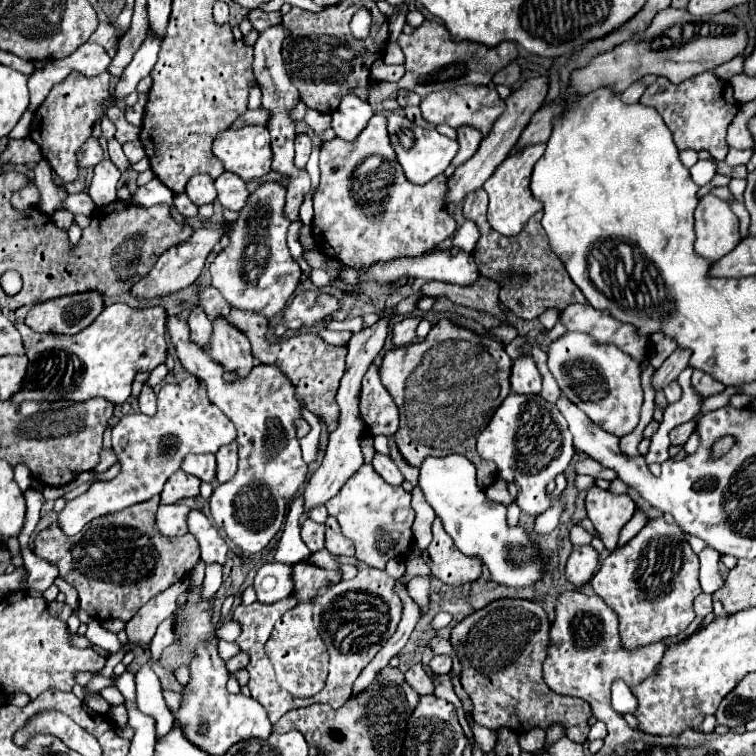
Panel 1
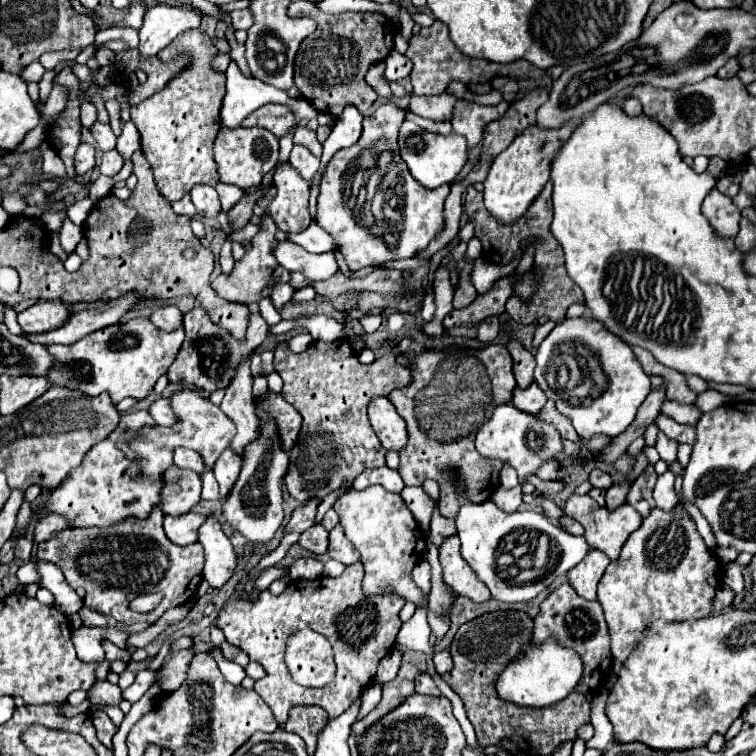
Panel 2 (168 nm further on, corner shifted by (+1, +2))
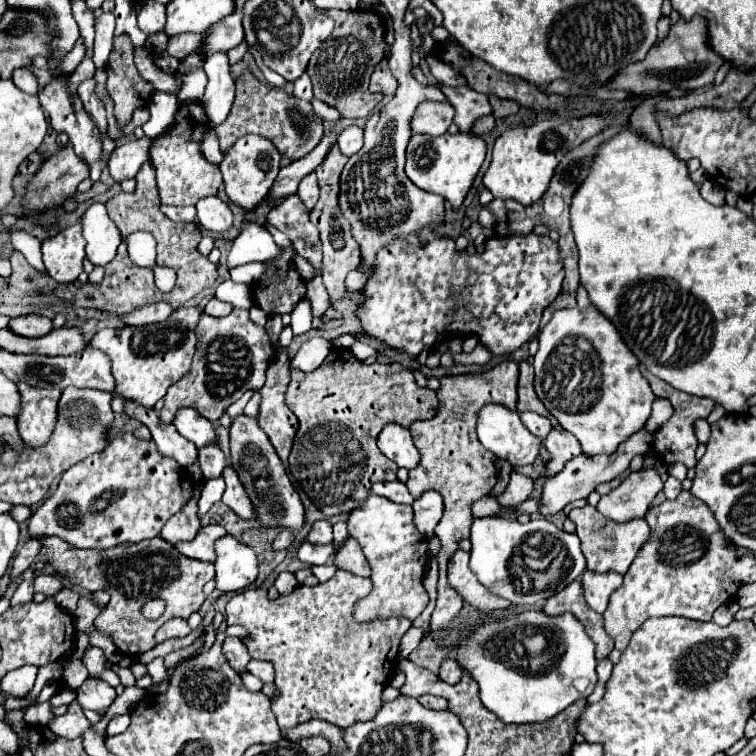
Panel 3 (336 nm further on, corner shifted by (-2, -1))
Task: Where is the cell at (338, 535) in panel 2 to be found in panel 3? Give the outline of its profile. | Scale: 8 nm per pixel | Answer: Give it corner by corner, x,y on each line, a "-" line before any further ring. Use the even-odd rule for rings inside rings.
354,538
346,540
344,546
336,552
334,564
336,564
336,568
346,570
346,572
352,572
352,574
356,574
356,576
364,576
364,578
370,576
368,560
366,560
360,544
358,544

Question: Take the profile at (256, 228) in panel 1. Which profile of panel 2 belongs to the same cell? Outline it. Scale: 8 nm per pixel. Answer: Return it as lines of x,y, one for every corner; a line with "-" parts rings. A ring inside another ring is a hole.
265,211
261,215
261,223
259,223
259,231
257,235
251,239
251,249
245,253
243,259
235,261
235,267
229,275
221,273
211,285
215,287
217,295
221,295
223,299
229,299
229,301
235,301
235,303
259,303
263,297
269,297
271,291
273,291
273,285
275,285
275,279
273,279
273,271
277,269
277,259
273,255
273,247
277,245
277,239
275,239
275,233
277,233
277,225
275,221
271,219
271,215

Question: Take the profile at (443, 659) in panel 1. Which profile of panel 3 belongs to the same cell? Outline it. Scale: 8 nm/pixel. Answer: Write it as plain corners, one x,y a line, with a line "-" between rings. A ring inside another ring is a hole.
448,658
448,660
442,662
440,678
442,678
446,684
458,684
460,678
462,678
462,670
456,666
456,662
452,662
452,660

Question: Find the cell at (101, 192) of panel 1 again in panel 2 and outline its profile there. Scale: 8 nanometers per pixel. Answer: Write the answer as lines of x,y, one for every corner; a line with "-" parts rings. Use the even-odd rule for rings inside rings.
115,149
103,153
103,161
101,161
101,165
99,165
101,175
115,177
115,175
121,171
121,167
123,167
123,159
121,159
121,155
119,155

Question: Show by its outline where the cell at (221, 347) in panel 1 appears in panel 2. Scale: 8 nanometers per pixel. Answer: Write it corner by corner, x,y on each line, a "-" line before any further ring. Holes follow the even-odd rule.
243,359
237,365
235,375
227,385
227,391
221,403
221,411
225,411
225,415
229,415
237,425
237,435
231,441
231,449
237,451
239,455
243,447
257,437
257,431
259,431
259,419
255,415
255,399
251,393
253,377
251,377
249,363
251,359

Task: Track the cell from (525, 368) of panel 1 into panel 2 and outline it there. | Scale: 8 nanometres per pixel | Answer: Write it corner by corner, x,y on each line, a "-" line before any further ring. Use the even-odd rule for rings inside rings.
533,381
527,389
515,387
515,391
513,391
513,405
517,405
521,411
539,413
539,409
545,405
545,401
547,401
547,395
537,385
537,381

